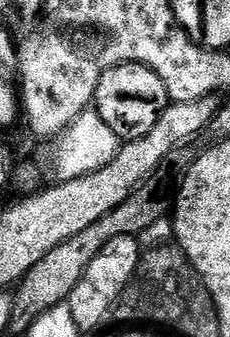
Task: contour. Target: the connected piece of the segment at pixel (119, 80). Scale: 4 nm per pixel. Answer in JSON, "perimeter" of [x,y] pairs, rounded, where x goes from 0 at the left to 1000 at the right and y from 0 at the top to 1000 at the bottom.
{"perimeter":[[[504,193],[461,211],[422,249],[413,326],[448,362],[465,365],[483,395],[530,421],[583,418],[639,401],[639,389],[657,389],[657,377],[691,365],[709,329],[739,309],[735,273],[709,234],[691,234],[691,223],[674,223],[674,211],[657,211],[635,193]]]}

